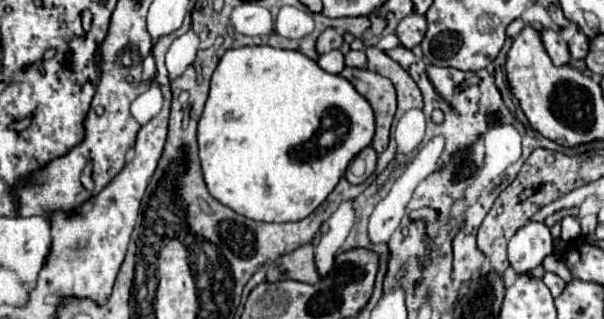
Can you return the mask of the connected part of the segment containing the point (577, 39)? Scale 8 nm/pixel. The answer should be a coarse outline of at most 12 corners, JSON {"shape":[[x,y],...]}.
{"shape":[[586,34],[570,38],[568,50],[572,58],[586,56]]}

